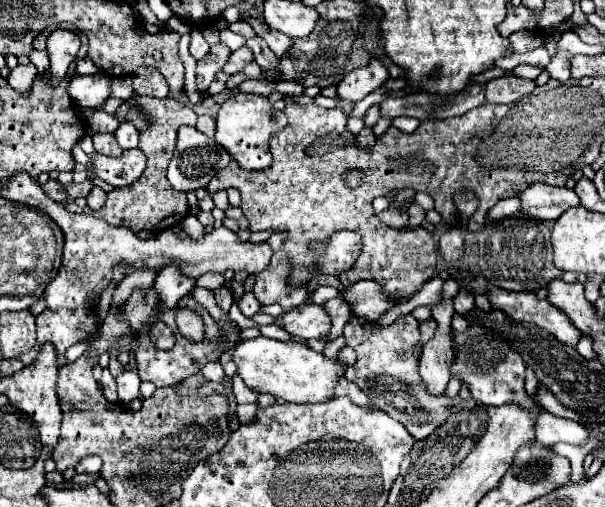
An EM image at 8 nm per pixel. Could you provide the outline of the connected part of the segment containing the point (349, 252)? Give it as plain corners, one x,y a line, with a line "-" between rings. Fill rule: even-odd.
335,232
323,242
311,242
309,250
313,252
313,266
317,274
339,276
351,270
357,262
363,240
355,232

